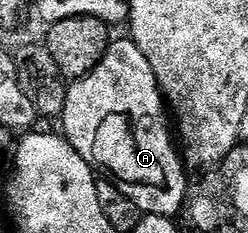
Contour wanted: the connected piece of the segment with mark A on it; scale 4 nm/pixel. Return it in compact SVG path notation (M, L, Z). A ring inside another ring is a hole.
M113 39L96 69L68 88L63 122L62 135L68 145L93 170L105 172L109 181L119 185L137 212L144 216L179 217L188 197L189 173L174 143L160 84L154 78L154 70L150 70L150 62L146 62L146 54L138 50L133 40Z

